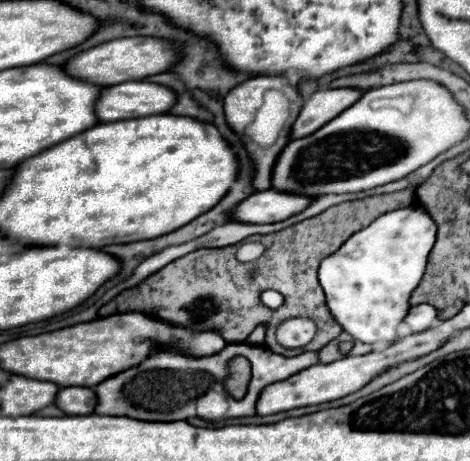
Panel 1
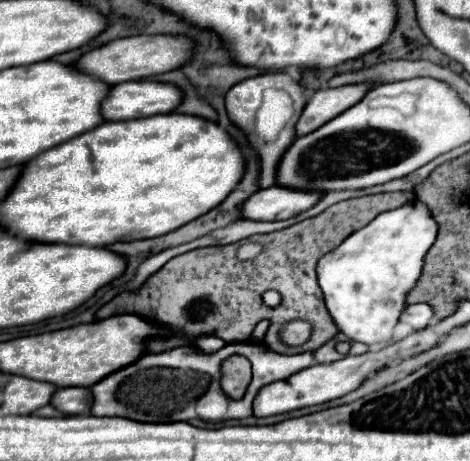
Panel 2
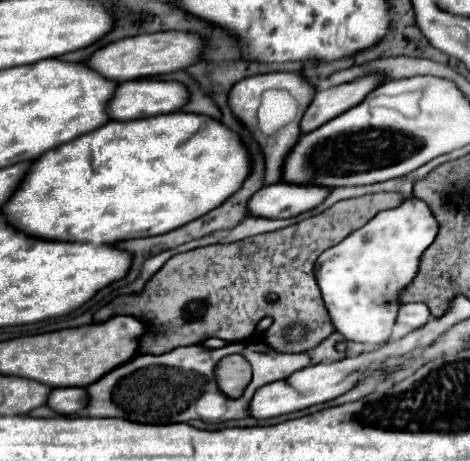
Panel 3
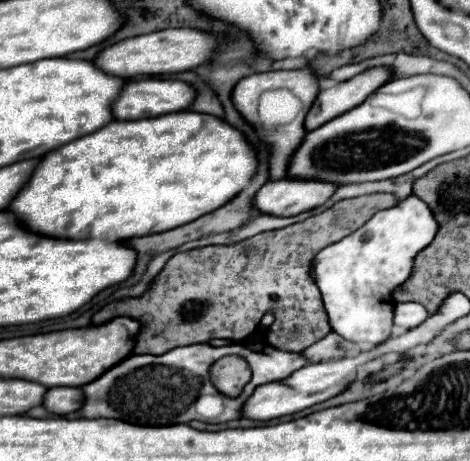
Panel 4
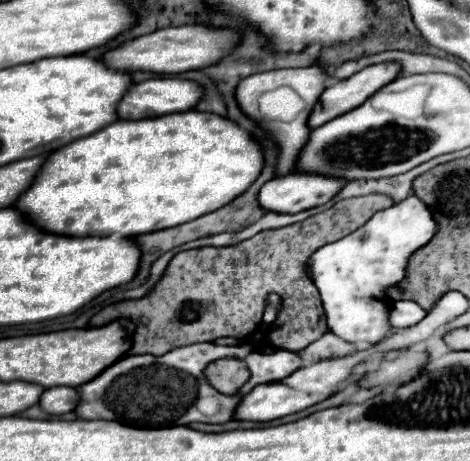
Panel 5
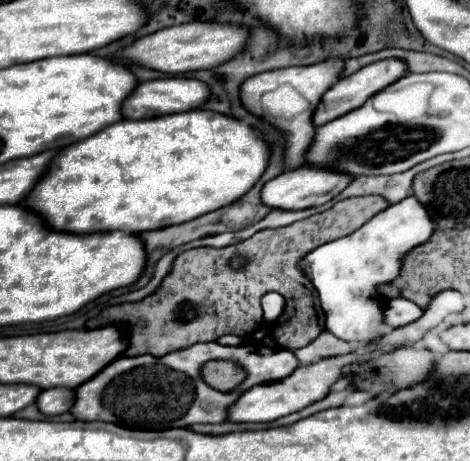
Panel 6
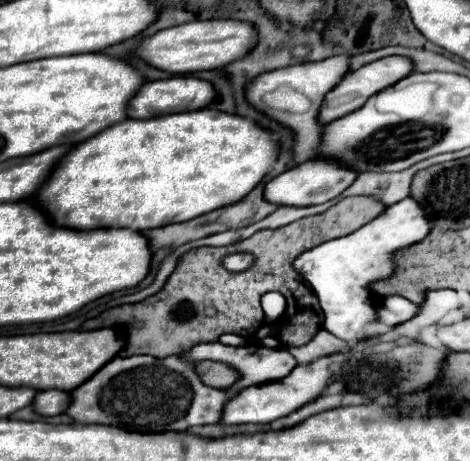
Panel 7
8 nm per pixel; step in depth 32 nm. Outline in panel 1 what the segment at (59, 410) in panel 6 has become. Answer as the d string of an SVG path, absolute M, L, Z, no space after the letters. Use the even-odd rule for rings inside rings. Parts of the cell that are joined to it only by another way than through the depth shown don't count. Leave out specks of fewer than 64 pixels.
M60 388L56 406L72 416L92 414L96 408L96 392L94 388Z

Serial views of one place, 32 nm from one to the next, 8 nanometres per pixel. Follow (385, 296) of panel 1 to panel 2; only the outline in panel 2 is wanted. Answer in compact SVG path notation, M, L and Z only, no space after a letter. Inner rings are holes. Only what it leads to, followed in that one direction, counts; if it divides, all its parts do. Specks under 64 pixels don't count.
M414 200L376 216L318 262L316 272L326 308L340 332L364 344L392 340L394 326L406 308L406 296L422 274L424 256L434 244L436 232L438 224L428 214L428 208Z

